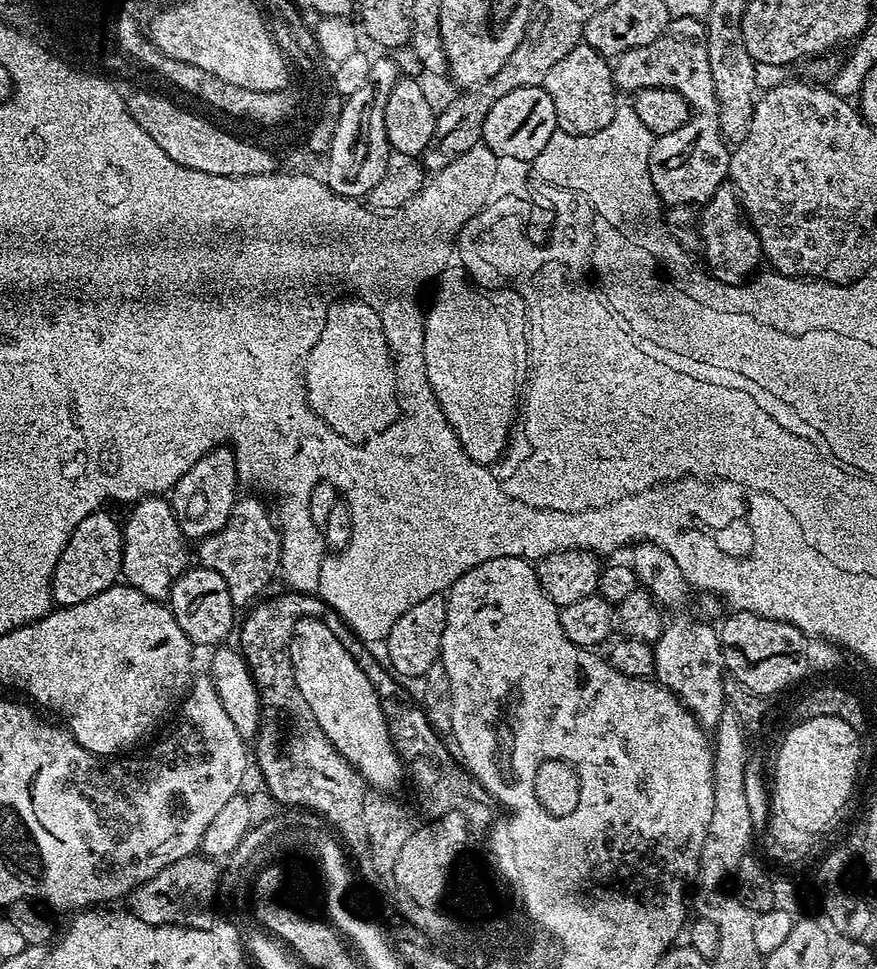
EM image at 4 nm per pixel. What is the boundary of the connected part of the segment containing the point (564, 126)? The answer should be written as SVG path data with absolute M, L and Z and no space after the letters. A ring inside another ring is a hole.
M583 42L549 70L542 87L554 102L557 129L566 134L589 136L598 130L606 130L618 107L613 65Z

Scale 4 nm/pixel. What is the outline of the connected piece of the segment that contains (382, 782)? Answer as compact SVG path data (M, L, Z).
M307 616L297 622L288 649L294 666L294 682L298 682L306 706L310 706L318 726L322 726L322 734L330 738L338 754L360 773L369 789L381 788L381 793L391 793L391 788L398 787L406 775L406 768L392 743L382 696L372 685L373 677L364 672L354 656L334 638L326 622L318 618Z

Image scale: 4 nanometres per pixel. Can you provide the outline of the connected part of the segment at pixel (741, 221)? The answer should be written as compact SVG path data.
M731 183L718 186L718 190L714 190L714 194L699 209L698 240L702 248L704 244L706 268L715 280L723 284L743 284L757 275L761 267L759 264L762 264L760 239L748 223L740 207L740 197Z

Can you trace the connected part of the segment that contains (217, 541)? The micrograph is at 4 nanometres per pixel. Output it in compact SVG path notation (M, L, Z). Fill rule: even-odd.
M248 496L237 499L231 518L222 530L199 541L194 556L199 567L214 570L226 582L230 598L237 609L244 610L257 603L269 591L268 583L280 572L280 529L260 500ZM265 591L265 592L264 592ZM264 592L264 593L263 593Z

